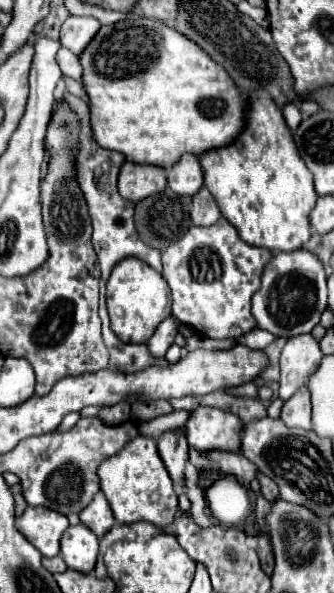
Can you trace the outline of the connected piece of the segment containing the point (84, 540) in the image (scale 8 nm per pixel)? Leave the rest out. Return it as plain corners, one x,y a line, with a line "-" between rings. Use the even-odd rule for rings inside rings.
82,524
68,526
60,544
60,554
68,568
84,574
90,574
94,570
98,556
98,538
90,528

